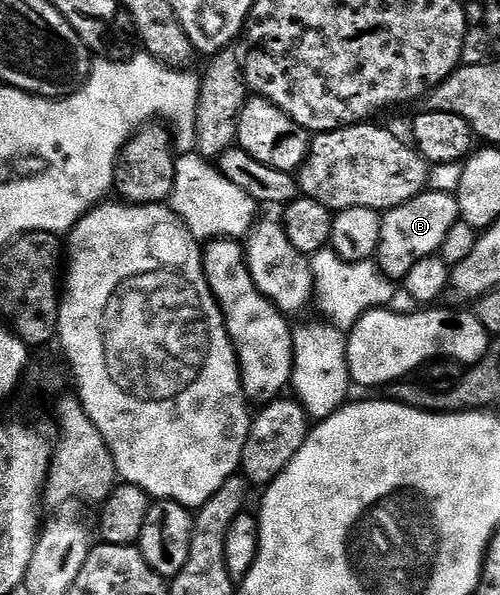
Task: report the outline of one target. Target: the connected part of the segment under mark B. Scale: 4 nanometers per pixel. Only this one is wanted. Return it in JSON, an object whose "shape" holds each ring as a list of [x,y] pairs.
{"shape":[[[427,192],[404,206],[386,211],[380,224],[380,240],[377,251],[377,265],[384,278],[390,280],[406,279],[408,272],[428,256],[438,255],[449,228],[460,221],[456,199],[450,193]]]}

